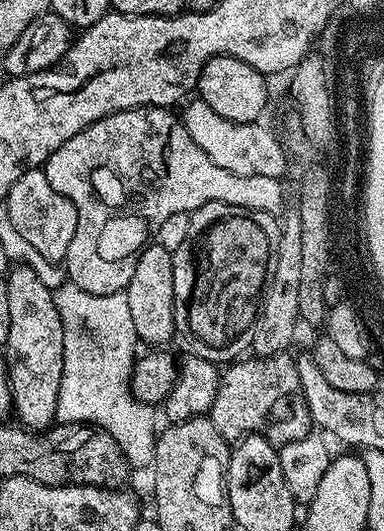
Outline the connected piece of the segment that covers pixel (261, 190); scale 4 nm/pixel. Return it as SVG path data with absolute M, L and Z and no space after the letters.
M128 108L122 112L116 112L110 116L97 120L91 126L87 126L79 134L75 134L75 138L71 138L67 142L63 142L63 146L59 146L59 150L55 150L55 154L51 154L43 165L43 171L47 182L53 189L61 194L63 198L67 198L72 202L77 211L77 225L75 232L71 238L71 244L67 246L67 252L63 261L63 267L67 275L68 283L74 284L79 290L83 290L87 294L115 294L116 292L125 291L125 287L129 285L131 274L133 273L133 261L137 259L142 248L150 243L151 237L156 233L157 227L167 218L171 218L171 214L176 212L196 213L196 208L201 208L204 204L230 204L233 210L248 210L250 213L257 212L273 212L282 207L281 202L281 185L282 181L272 180L271 178L263 178L262 176L240 176L239 174L231 174L227 170L223 170L219 166L215 166L206 158L199 150L199 146L195 146L195 142L191 142L191 138L185 132L185 128L181 125L180 119L167 108Z

